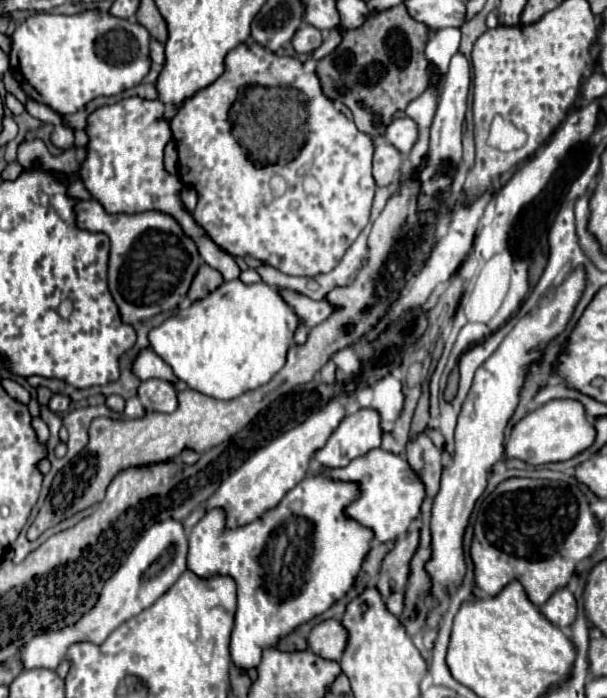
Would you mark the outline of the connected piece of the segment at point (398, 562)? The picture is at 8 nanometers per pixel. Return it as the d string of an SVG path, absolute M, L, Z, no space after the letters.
M419 530L407 532L405 538L399 538L395 542L395 548L385 556L381 564L381 580L377 582L377 588L383 598L389 598L393 592L393 580L395 578L407 578L409 576L409 562L419 548Z

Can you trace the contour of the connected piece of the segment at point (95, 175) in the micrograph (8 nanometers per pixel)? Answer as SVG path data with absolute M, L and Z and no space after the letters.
M137 96L125 98L117 104L103 106L89 116L89 154L81 166L79 178L87 186L87 190L97 198L105 210L111 214L125 210L127 214L141 210L161 210L165 214L173 214L177 222L181 222L183 230L197 242L201 258L219 270L225 280L239 278L239 266L231 254L223 252L207 234L197 226L193 216L185 210L179 198L179 190L183 188L181 180L163 168L163 148L171 140L169 124L161 118L163 106L157 100L141 100Z

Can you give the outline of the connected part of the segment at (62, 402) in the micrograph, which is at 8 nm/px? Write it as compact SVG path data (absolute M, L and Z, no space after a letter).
M55 394L49 402L49 408L53 412L65 412L69 408L69 404L71 404L71 398L67 394Z

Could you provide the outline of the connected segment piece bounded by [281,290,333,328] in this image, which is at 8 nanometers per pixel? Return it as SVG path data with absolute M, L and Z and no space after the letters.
M281 290L281 296L285 298L285 302L289 302L289 306L293 306L293 310L297 310L297 314L301 314L305 326L309 328L321 324L333 312L333 306L327 300L317 302L301 294L293 294L293 290Z

